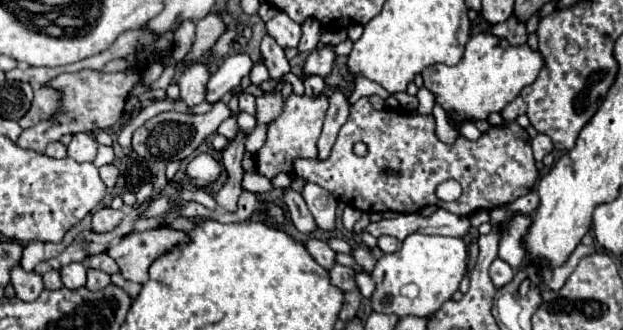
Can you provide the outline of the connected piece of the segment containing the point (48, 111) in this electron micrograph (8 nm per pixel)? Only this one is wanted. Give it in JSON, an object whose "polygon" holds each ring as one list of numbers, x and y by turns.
{"polygon":[[39,87,35,89,35,99,33,99,33,105,29,109,29,113,21,119,21,127,27,129,27,127,33,127,37,125,39,121,43,121,45,117,51,117,53,113,59,113,59,93,55,89,49,89,49,87]]}

